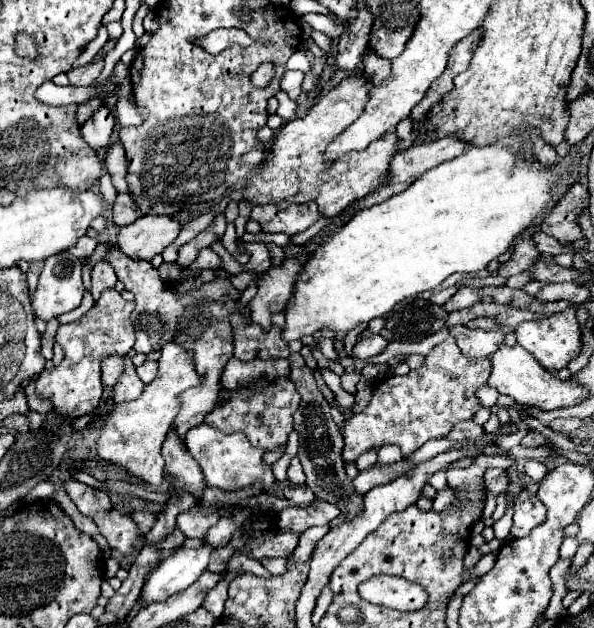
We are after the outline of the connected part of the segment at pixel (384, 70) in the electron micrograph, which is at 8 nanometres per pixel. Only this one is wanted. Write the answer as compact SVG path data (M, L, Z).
M366 48L366 52L362 55L362 62L364 66L364 72L373 75L371 82L378 86L381 84L391 72L391 62L388 59L381 58L374 51L370 51Z

